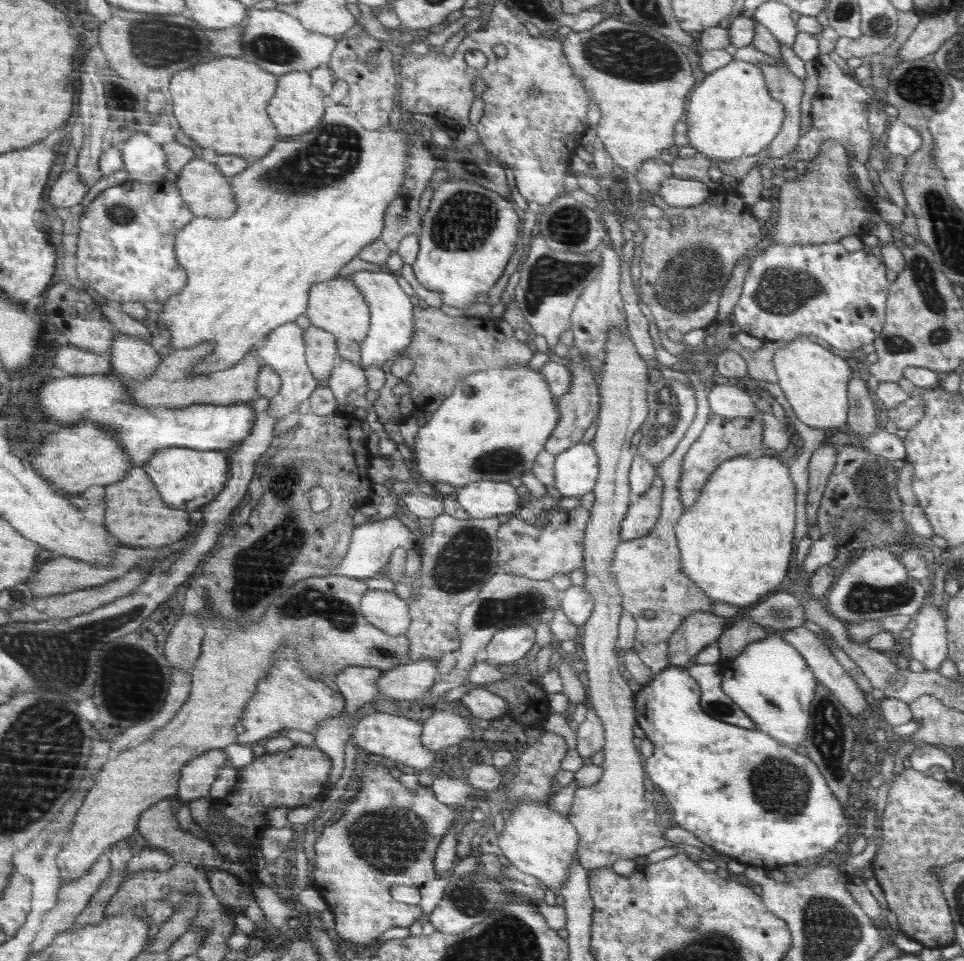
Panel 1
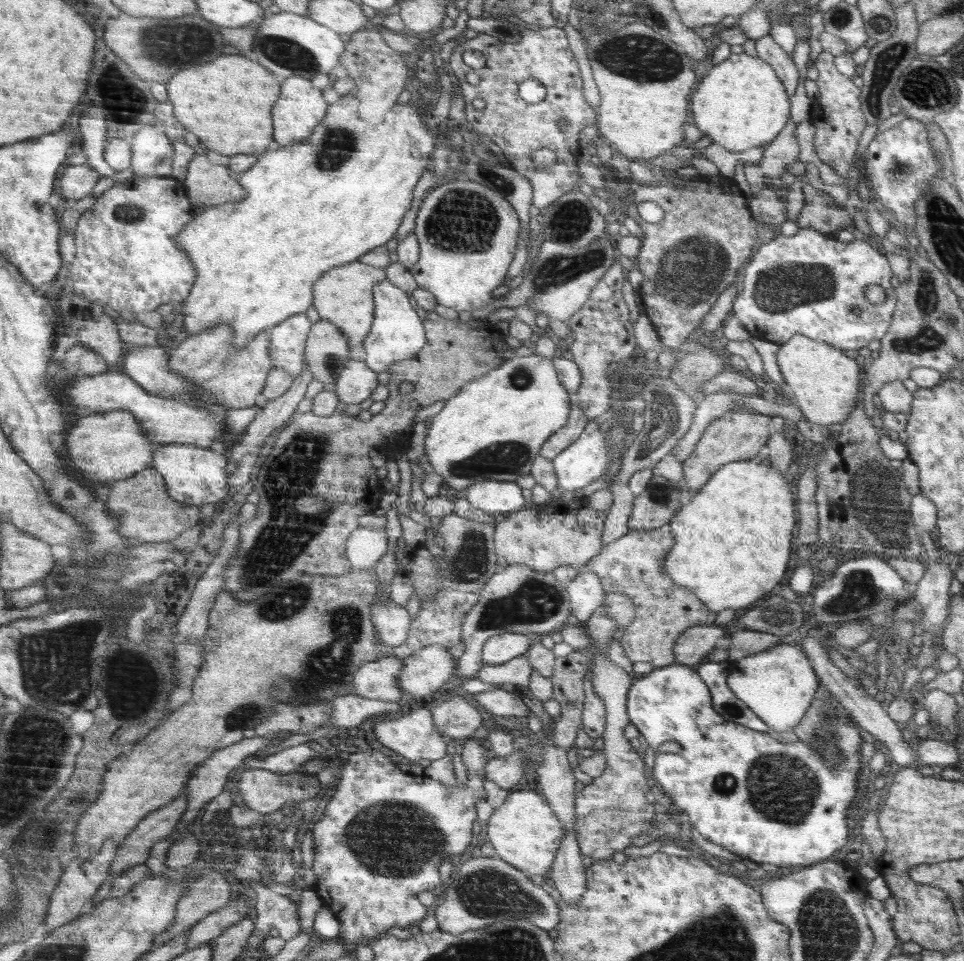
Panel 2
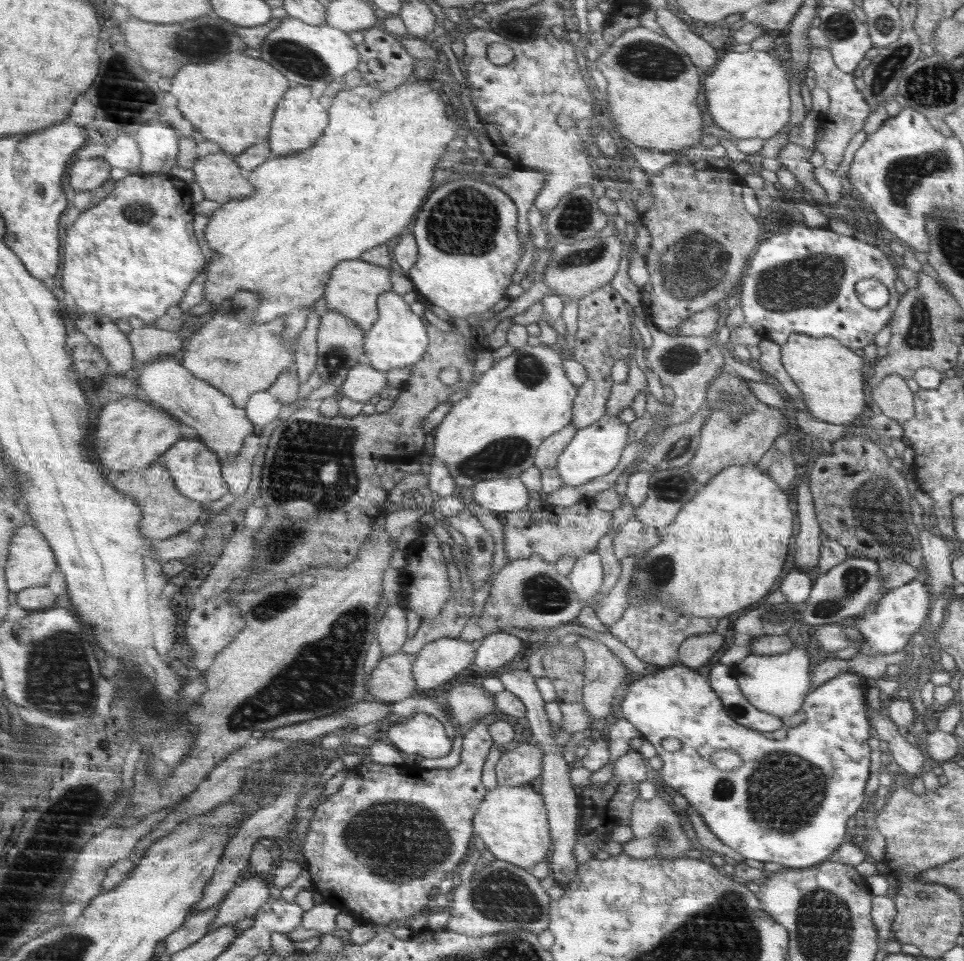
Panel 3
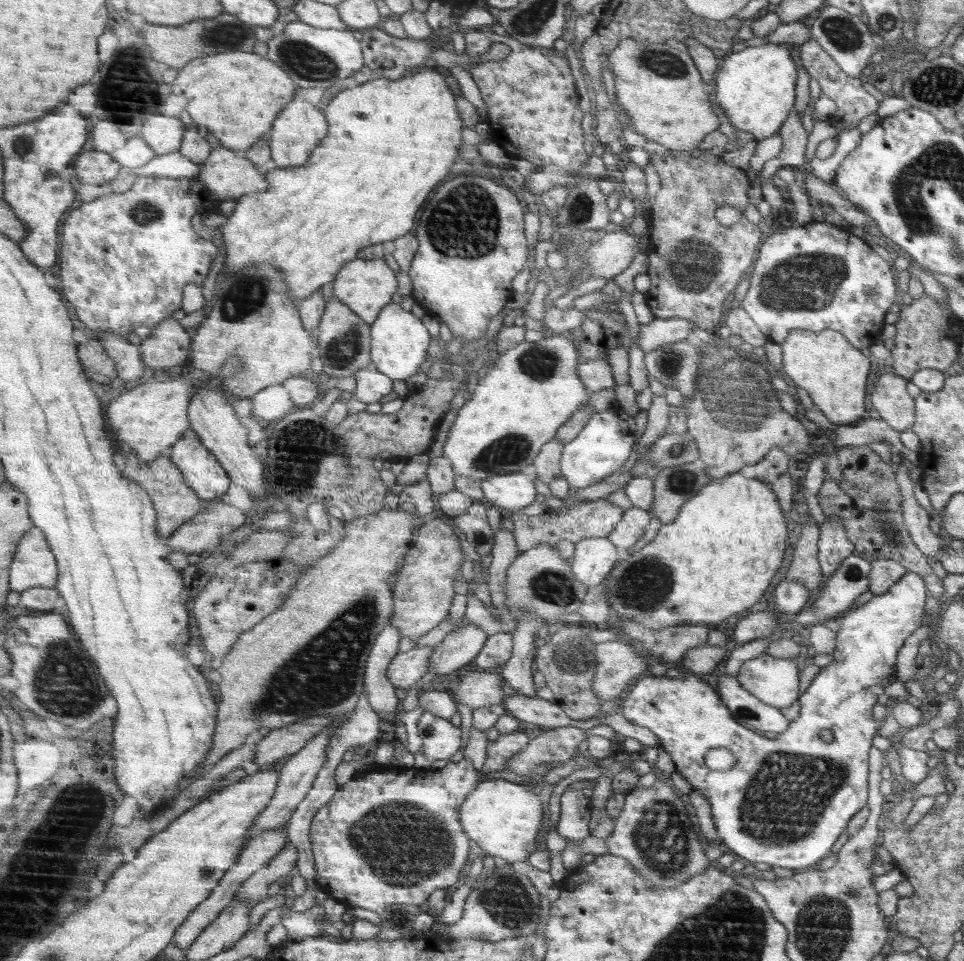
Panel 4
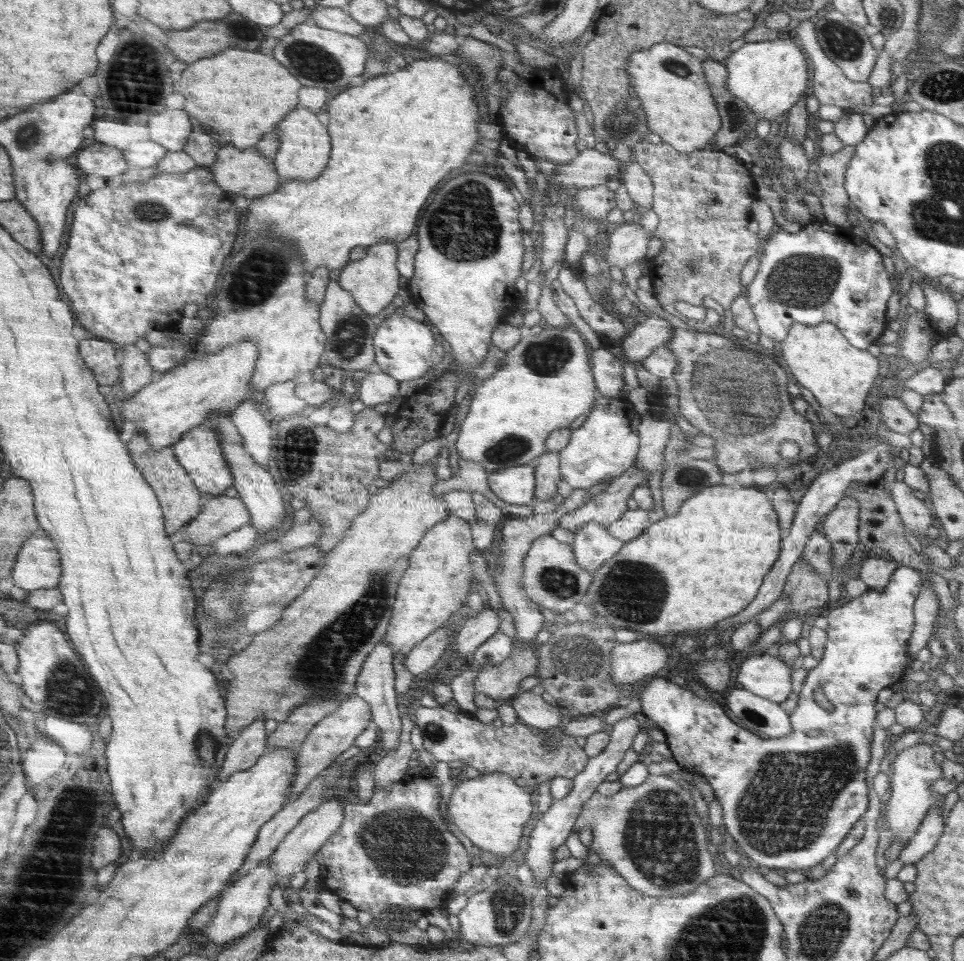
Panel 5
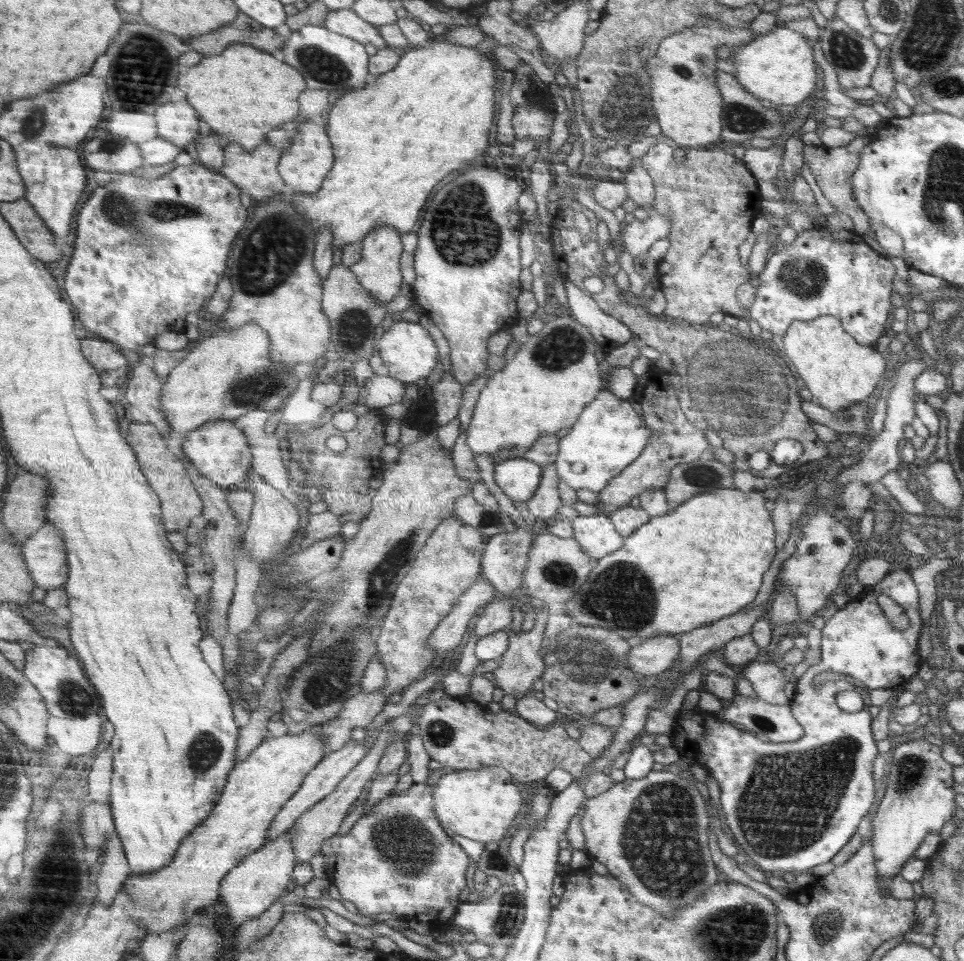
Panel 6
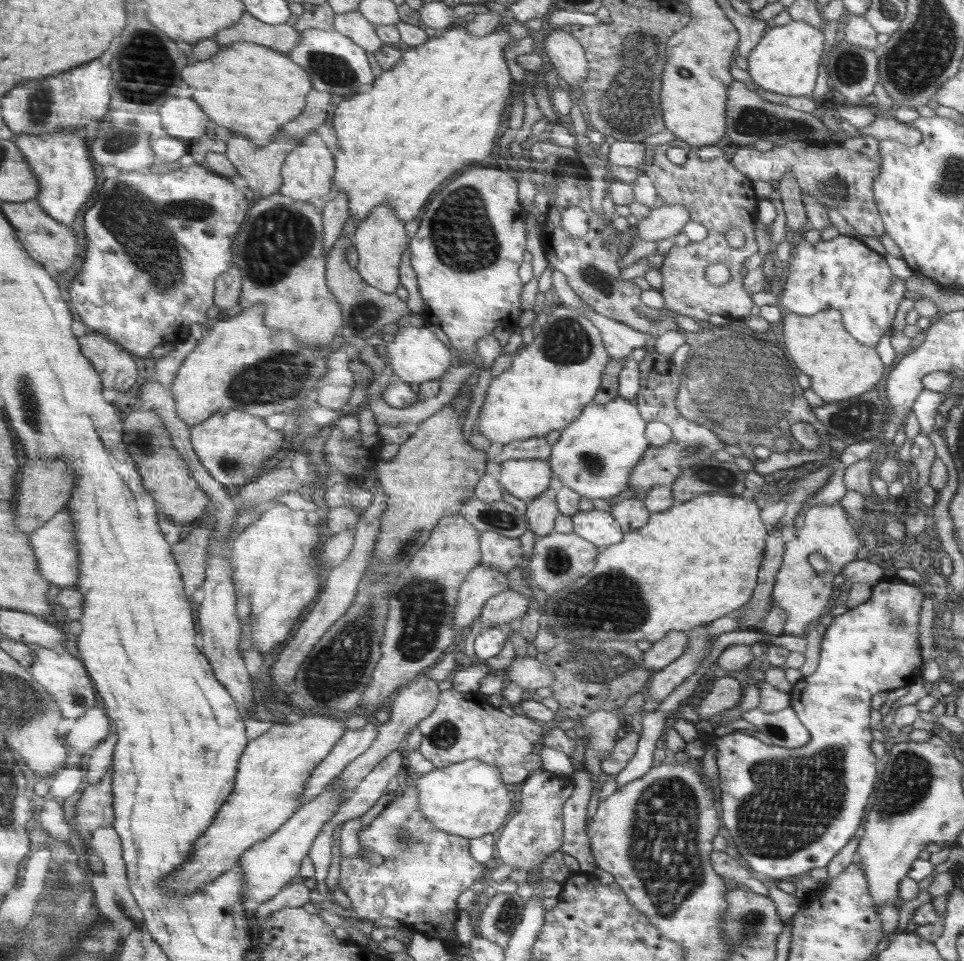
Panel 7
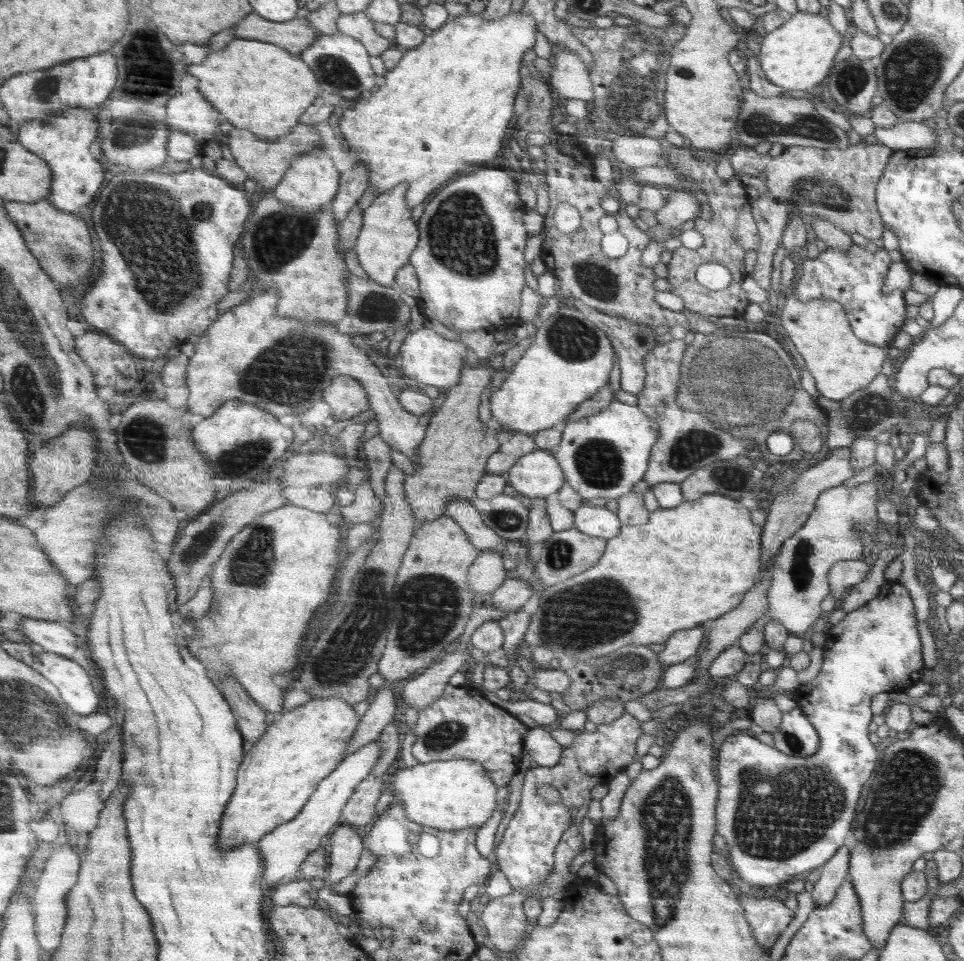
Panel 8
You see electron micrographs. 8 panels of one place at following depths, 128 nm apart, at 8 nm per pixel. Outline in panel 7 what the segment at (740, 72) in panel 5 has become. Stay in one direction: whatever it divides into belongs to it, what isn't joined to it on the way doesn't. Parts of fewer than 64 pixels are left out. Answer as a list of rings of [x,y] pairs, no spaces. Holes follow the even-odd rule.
[[[792,20],[786,25],[775,26],[764,33],[760,42],[750,51],[747,71],[752,82],[764,90],[784,96],[806,96],[814,90],[822,50],[824,50],[822,29],[804,20]]]

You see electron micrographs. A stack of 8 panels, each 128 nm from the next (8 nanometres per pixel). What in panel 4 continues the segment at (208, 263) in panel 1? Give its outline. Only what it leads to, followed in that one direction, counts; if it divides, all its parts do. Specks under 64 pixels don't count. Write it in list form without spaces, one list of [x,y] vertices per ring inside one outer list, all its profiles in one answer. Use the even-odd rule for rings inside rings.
[[[421,66],[415,71],[403,76],[400,80],[388,80],[387,78],[372,79],[364,84],[344,89],[334,98],[324,102],[323,107],[326,108],[326,116],[329,119],[329,134],[325,140],[310,156],[310,160],[300,167],[276,167],[269,170],[264,176],[268,179],[268,190],[261,193],[250,193],[244,195],[238,200],[238,205],[228,222],[219,227],[219,231],[223,236],[225,245],[227,246],[227,266],[226,274],[238,274],[242,269],[250,267],[250,265],[260,265],[260,262],[266,262],[268,265],[277,266],[282,270],[282,274],[286,276],[286,285],[290,286],[290,293],[296,304],[308,299],[318,289],[322,289],[325,284],[332,282],[340,274],[341,270],[347,263],[357,259],[358,251],[363,248],[376,246],[380,242],[386,240],[400,239],[401,236],[408,235],[408,230],[414,226],[416,222],[416,214],[420,210],[420,206],[426,202],[430,190],[438,184],[438,180],[442,180],[448,174],[448,168],[454,164],[458,148],[462,144],[462,120],[458,118],[456,112],[456,104],[454,98],[450,94],[450,88],[446,86],[444,76],[440,74],[440,68]]]

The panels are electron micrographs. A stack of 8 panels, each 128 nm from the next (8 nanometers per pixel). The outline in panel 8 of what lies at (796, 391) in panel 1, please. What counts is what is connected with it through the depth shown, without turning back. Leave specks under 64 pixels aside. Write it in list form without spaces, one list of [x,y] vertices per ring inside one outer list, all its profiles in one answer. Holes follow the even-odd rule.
[[[787,295],[781,317],[781,321],[776,324],[778,329],[790,338],[790,342],[804,360],[808,372],[815,378],[818,392],[825,398],[838,402],[848,399],[854,392],[868,387],[880,375],[882,366],[885,366],[884,358],[887,356],[884,347],[874,346],[858,338],[849,324],[845,306],[836,300],[817,299],[806,303]]]

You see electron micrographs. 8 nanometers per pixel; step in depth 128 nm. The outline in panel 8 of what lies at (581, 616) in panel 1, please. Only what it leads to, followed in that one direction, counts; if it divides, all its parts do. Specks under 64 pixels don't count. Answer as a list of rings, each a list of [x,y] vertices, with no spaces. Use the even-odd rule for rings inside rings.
[[[580,505],[573,512],[573,523],[580,532],[610,540],[618,536],[623,524],[614,512],[606,507]]]

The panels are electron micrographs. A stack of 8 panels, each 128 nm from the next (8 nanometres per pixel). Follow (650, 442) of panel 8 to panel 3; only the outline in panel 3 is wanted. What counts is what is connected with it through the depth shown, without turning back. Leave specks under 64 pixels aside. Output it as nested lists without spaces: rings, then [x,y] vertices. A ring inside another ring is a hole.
[[[605,414],[598,422],[576,431],[570,444],[557,458],[555,469],[564,485],[580,486],[604,476],[614,470],[621,459],[624,448],[627,448],[628,425],[618,419],[618,415]]]

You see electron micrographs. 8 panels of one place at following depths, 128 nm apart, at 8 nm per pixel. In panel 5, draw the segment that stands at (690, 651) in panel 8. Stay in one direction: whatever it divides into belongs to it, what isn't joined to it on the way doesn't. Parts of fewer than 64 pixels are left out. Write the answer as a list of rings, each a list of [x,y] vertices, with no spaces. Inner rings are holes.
[[[657,637],[652,639],[641,639],[628,643],[618,643],[612,650],[612,675],[613,680],[616,680],[617,684],[632,684],[637,680],[647,679],[663,673],[663,668],[666,666],[666,660],[668,660],[668,650],[662,640]]]

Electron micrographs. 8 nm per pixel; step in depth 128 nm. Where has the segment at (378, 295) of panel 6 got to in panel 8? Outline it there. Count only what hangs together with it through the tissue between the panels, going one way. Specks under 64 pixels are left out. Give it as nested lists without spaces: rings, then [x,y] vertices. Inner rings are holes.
[[[398,184],[392,190],[378,195],[372,205],[363,210],[361,231],[352,250],[366,275],[378,285],[391,287],[396,283],[396,272],[409,263],[420,240],[418,224],[406,199],[408,188],[409,184]]]

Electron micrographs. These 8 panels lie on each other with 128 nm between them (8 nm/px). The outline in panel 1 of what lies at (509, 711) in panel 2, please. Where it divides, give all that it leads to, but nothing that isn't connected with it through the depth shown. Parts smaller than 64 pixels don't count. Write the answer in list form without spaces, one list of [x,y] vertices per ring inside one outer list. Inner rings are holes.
[[[482,687],[469,690],[460,699],[460,702],[464,708],[468,708],[472,716],[482,718],[482,720],[496,719],[503,715],[509,707],[509,701],[505,697],[498,696],[497,693]]]

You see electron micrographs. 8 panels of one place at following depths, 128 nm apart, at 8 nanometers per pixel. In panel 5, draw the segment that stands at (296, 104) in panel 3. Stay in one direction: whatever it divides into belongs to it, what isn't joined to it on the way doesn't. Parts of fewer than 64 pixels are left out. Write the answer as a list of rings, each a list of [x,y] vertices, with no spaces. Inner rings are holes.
[[[304,106],[298,112],[290,112],[282,124],[278,124],[278,140],[280,146],[273,160],[277,173],[284,179],[313,181],[325,170],[330,160],[330,138],[326,126],[322,126],[316,118],[316,113],[306,110]]]

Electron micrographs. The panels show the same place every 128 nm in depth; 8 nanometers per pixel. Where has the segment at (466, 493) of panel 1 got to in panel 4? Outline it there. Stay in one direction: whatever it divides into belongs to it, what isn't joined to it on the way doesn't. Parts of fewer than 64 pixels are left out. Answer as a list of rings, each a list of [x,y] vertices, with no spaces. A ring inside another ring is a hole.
[[[528,471],[493,476],[480,482],[484,499],[504,514],[520,511],[534,502],[536,490]]]

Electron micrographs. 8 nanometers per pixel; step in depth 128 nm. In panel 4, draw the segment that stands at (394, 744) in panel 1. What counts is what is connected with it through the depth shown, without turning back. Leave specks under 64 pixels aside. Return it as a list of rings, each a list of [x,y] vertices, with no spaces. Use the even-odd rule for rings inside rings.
[[[424,711],[417,722],[422,740],[421,754],[431,760],[450,759],[462,748],[460,728],[454,727],[450,720]]]

